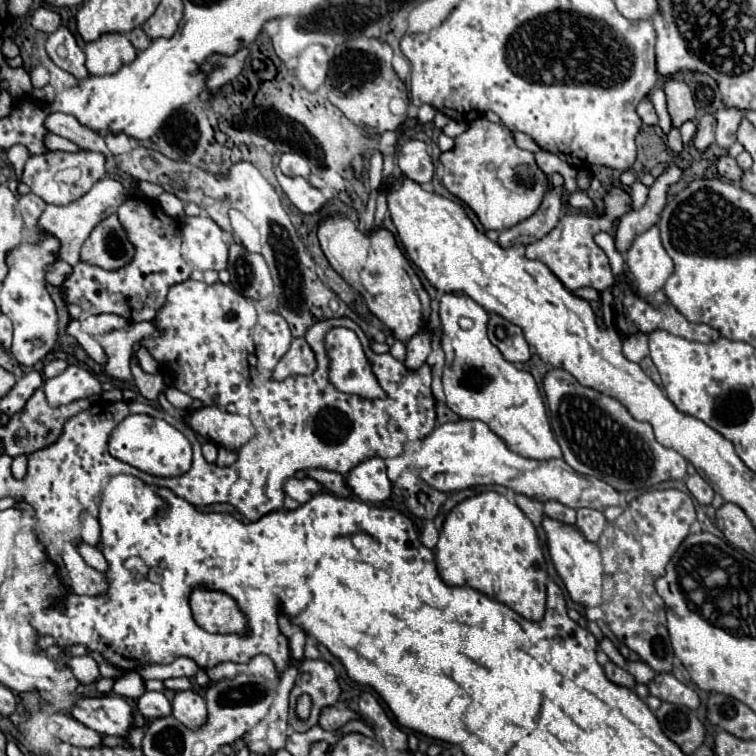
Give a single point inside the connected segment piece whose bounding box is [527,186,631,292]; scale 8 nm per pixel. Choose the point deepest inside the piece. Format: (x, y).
(569, 250)

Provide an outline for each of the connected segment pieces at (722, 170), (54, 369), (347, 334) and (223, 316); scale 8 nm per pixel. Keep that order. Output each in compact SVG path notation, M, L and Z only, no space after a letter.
M723 156L719 162L717 162L717 170L723 178L731 180L731 182L739 182L741 176L743 176L743 170L739 168L739 164L735 162L735 158L731 156Z
M49 360L49 362L45 362L45 366L43 366L43 376L45 376L45 378L55 378L55 376L59 376L65 368L67 368L67 362L65 362L65 360Z
M331 328L325 336L325 350L329 358L329 380L331 384L345 394L357 394L361 398L385 398L385 390L379 386L371 364L363 352L363 346L357 338L357 334L349 328Z
M187 280L169 290L167 302L155 322L163 334L143 340L141 346L167 370L175 388L201 400L205 406L217 408L225 408L251 392L255 380L247 356L249 350L253 350L251 334L257 322L257 310L251 300L247 302L223 282L209 286L205 282Z

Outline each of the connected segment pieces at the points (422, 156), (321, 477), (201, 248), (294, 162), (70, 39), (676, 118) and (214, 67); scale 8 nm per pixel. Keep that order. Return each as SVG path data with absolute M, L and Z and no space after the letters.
M407 140L397 148L397 166L403 176L411 178L413 182L431 182L433 164L431 156L427 154L427 146L421 140Z
M303 470L297 474L299 478L305 478L305 476L311 476L313 480L317 480L319 484L323 484L325 490L337 494L337 496L347 496L349 494L349 488L345 486L345 478L337 472L329 472L329 470Z
M203 216L187 218L181 228L183 260L195 270L225 270L227 268L227 238L225 232Z
M295 152L293 154L283 154L279 166L281 166L283 174L287 174L287 176L303 176L303 178L309 176L307 160L301 154L295 154Z
M59 26L53 34L49 34L47 54L61 70L73 74L77 80L83 80L89 76L85 68L85 54L67 26Z
M669 78L663 88L665 88L665 94L667 94L667 108L669 108L673 126L679 128L683 122L693 120L696 117L695 96L685 82Z
M241 48L235 56L213 54L207 62L203 62L201 70L209 72L207 90L219 90L223 84L237 78L241 74L241 70L243 70L243 64L245 64L247 56L249 56L249 50Z

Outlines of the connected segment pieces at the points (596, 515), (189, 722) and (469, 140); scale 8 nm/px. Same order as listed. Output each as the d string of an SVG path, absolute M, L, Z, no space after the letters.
M579 508L577 510L577 528L585 534L587 540L591 542L597 542L607 520L603 516L601 510L591 510L591 508Z
M177 692L173 698L173 716L191 730L199 730L207 720L205 700L197 692Z
M485 116L473 120L467 130L455 136L455 148L439 156L445 176L443 186L463 200L479 218L485 230L507 230L539 208L549 180L539 170L535 154L517 148L513 134L503 124L493 124Z

